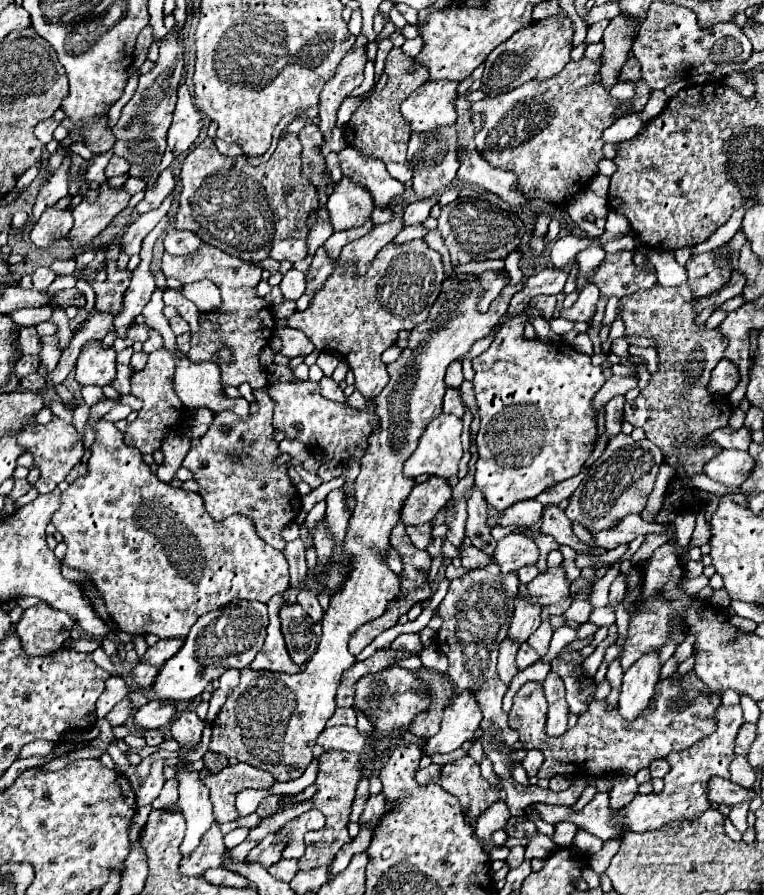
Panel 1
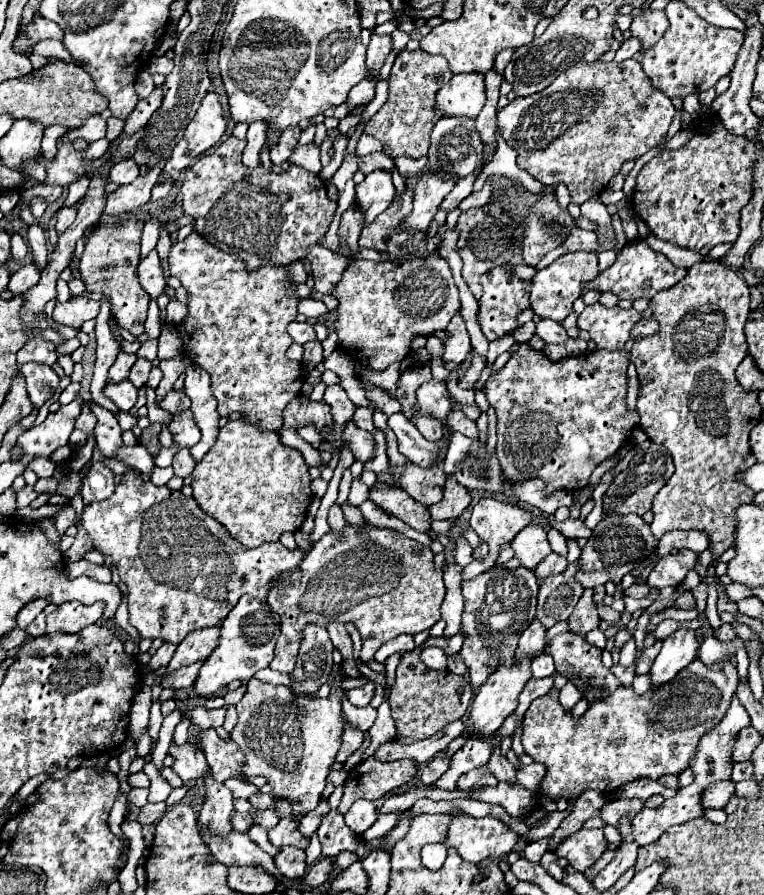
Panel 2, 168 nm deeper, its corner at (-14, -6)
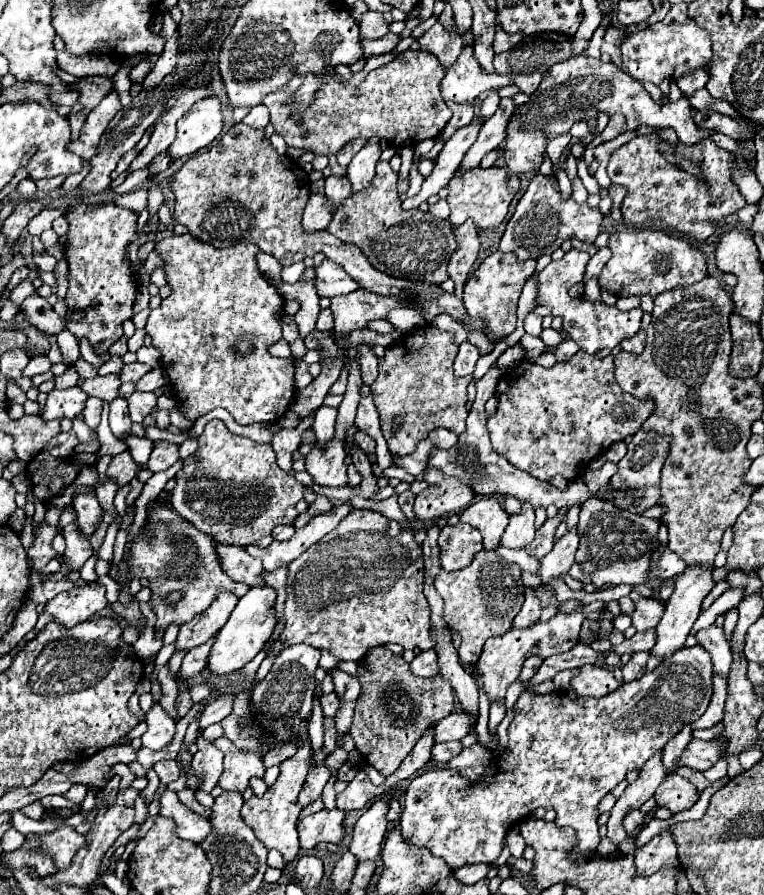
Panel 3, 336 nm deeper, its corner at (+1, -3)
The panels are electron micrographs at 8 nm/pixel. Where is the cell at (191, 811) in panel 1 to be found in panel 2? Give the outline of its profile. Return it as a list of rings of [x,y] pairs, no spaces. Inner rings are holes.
[[[184,744],[182,748],[170,746],[168,754],[174,756],[174,764],[172,770],[182,778],[182,782],[188,786],[192,780],[194,782],[202,782],[208,776],[208,762],[204,758],[202,750],[196,750],[196,746],[192,744]]]

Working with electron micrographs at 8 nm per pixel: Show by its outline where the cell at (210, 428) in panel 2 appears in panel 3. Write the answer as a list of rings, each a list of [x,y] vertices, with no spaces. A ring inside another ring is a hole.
[[[177,461],[177,463],[172,465],[169,469],[163,472],[154,473],[153,476],[144,484],[140,496],[135,501],[135,517],[131,531],[127,536],[127,542],[124,549],[125,559],[129,557],[130,543],[135,540],[146,520],[147,506],[159,497],[159,495],[164,491],[166,483],[176,476],[179,469],[181,469],[181,463],[183,463],[183,461]]]

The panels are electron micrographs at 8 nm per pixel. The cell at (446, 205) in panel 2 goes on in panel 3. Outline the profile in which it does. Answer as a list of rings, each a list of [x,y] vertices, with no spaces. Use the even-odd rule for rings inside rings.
[[[501,99],[499,109],[495,111],[495,115],[489,117],[489,119],[483,123],[481,135],[479,135],[477,141],[473,143],[471,151],[465,155],[465,163],[461,163],[459,171],[469,171],[469,167],[479,165],[481,159],[483,159],[489,151],[501,147],[501,143],[503,143],[505,137],[507,137],[507,125],[509,125],[509,119],[511,119],[515,107],[517,107],[517,105],[513,103],[513,99]]]

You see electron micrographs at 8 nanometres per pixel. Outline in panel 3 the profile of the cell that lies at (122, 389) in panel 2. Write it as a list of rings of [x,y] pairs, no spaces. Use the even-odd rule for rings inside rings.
[[[117,397],[115,401],[111,401],[109,405],[111,413],[109,413],[109,423],[111,423],[111,431],[117,439],[125,441],[133,431],[131,431],[131,419],[129,419],[129,413],[127,413],[127,401]]]

